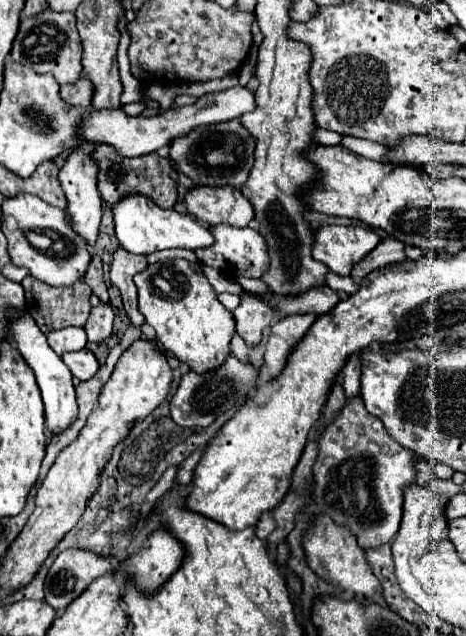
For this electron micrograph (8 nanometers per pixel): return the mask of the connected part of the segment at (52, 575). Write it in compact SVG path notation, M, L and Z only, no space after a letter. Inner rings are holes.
M64 550L48 570L44 582L46 602L56 612L64 612L90 582L104 574L114 574L116 568L118 562L112 558L94 558L86 550Z

